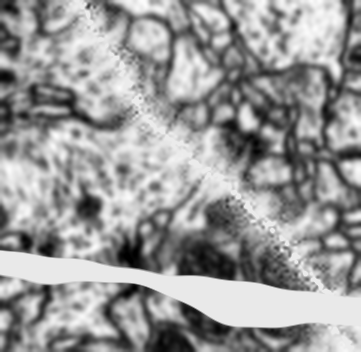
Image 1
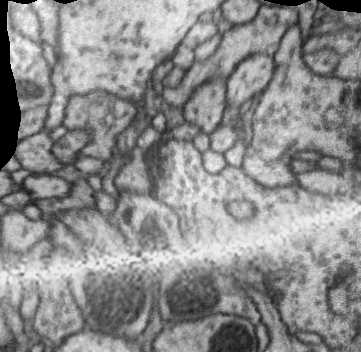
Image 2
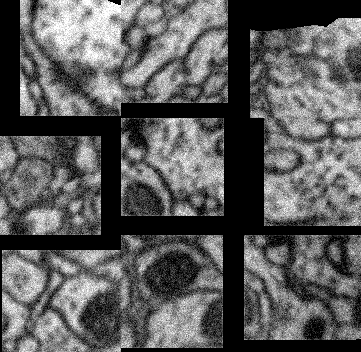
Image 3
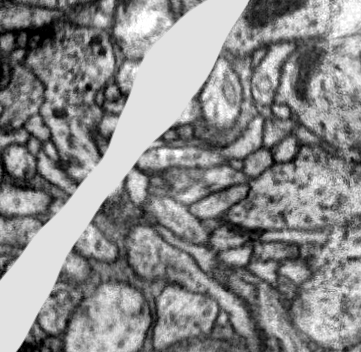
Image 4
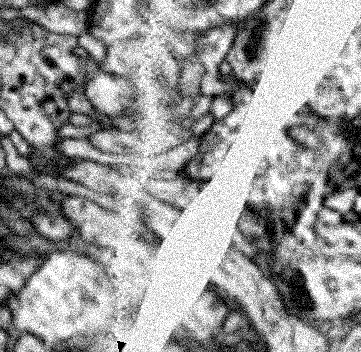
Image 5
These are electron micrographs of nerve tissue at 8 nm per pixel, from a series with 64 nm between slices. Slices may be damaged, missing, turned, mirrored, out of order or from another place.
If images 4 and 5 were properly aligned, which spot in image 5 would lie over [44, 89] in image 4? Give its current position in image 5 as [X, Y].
[8, 86]

